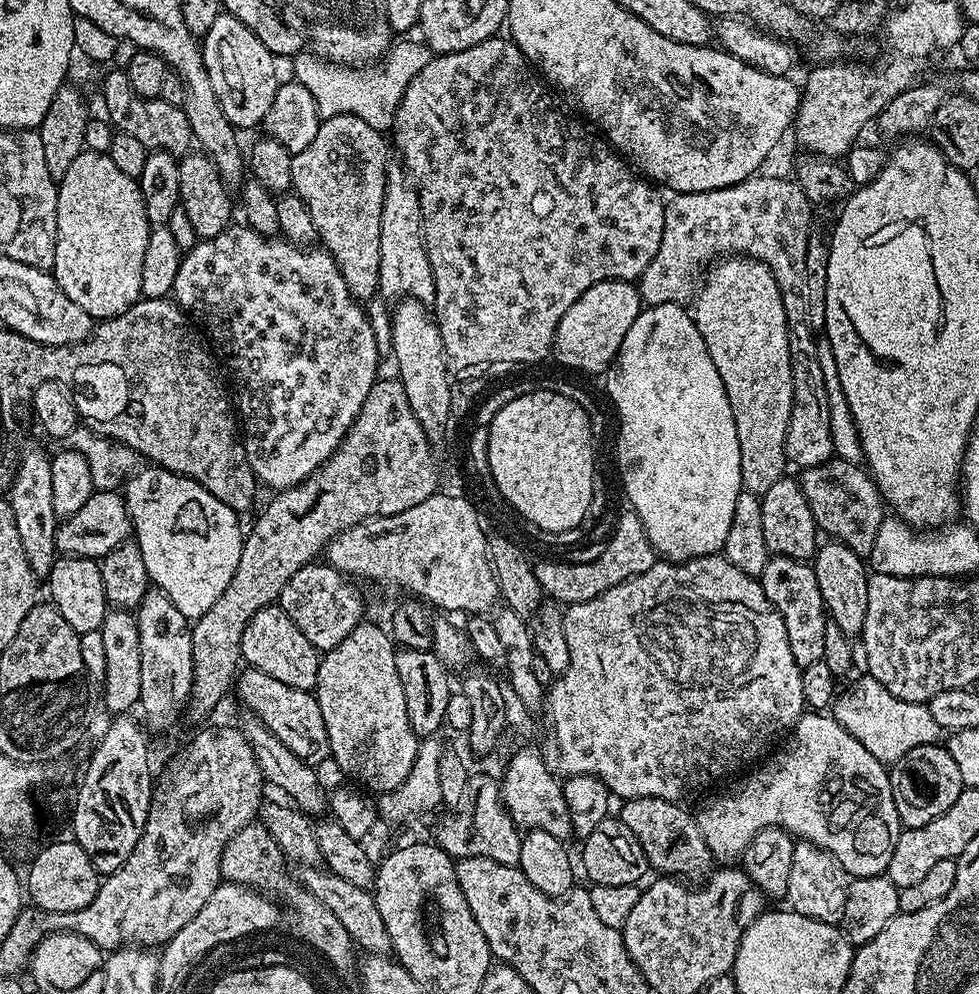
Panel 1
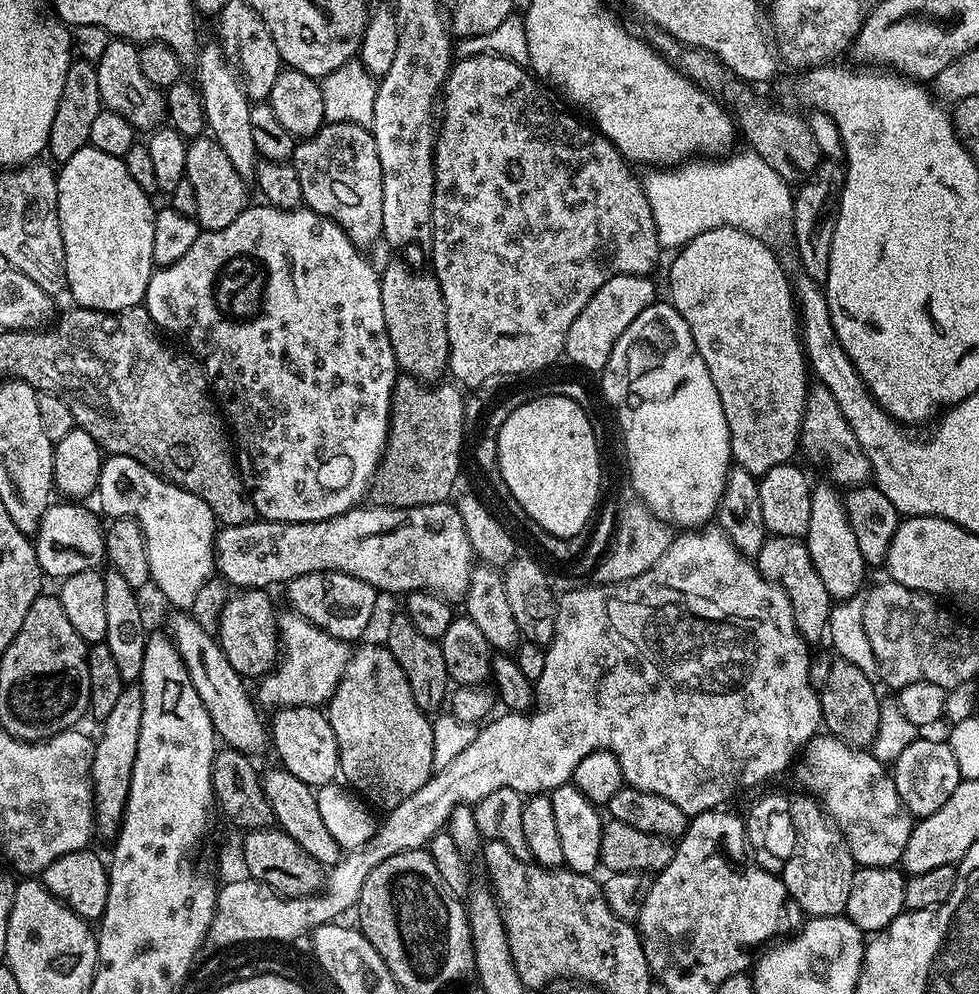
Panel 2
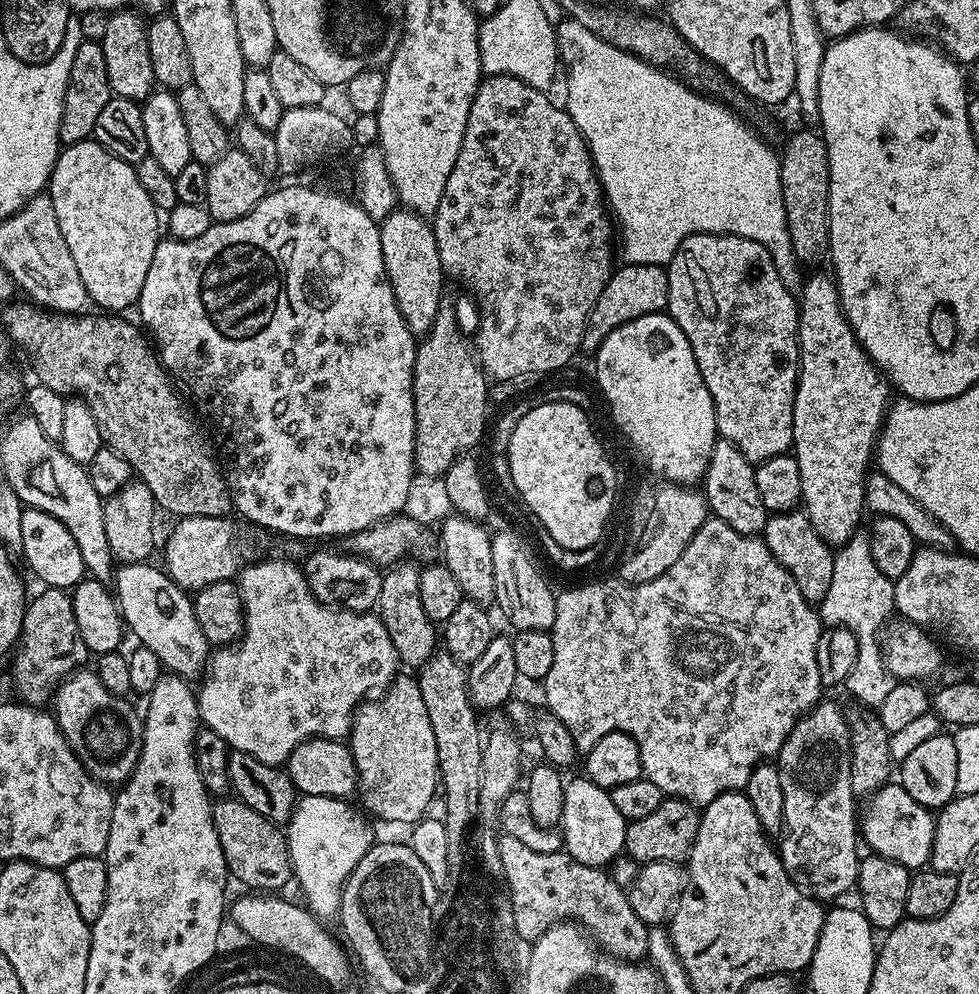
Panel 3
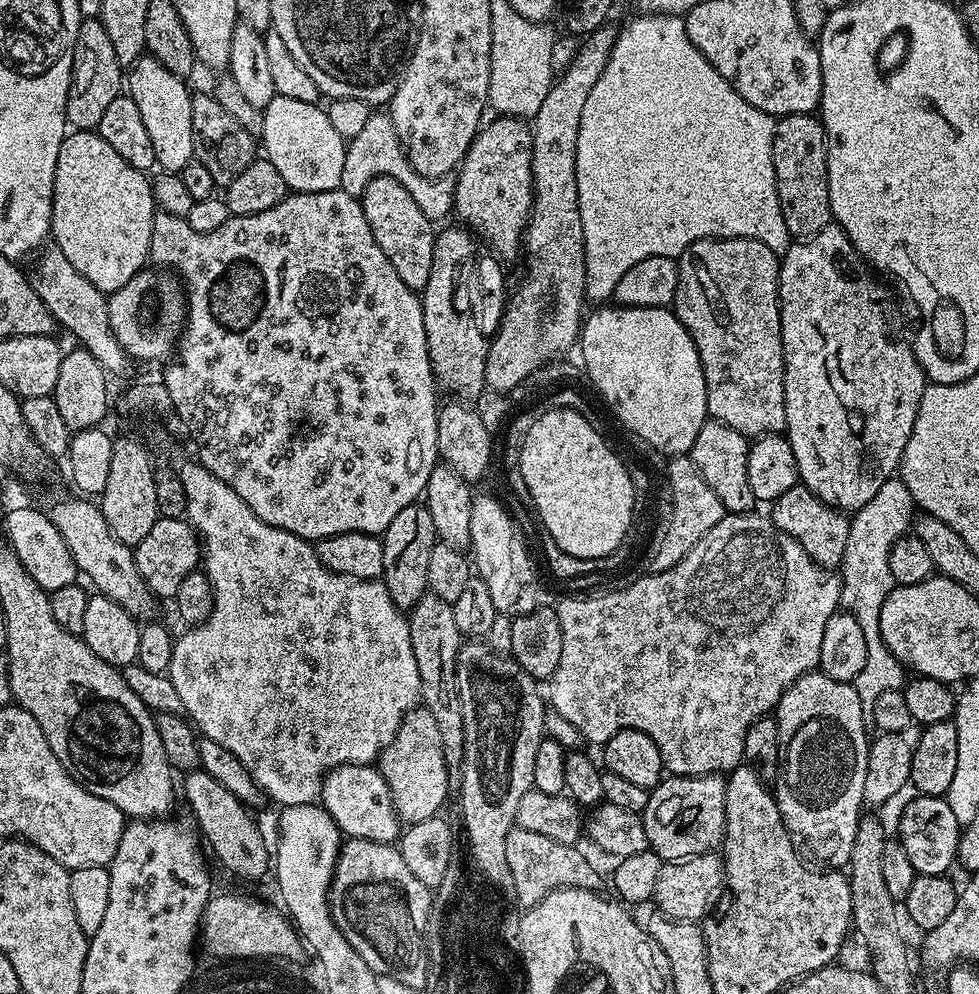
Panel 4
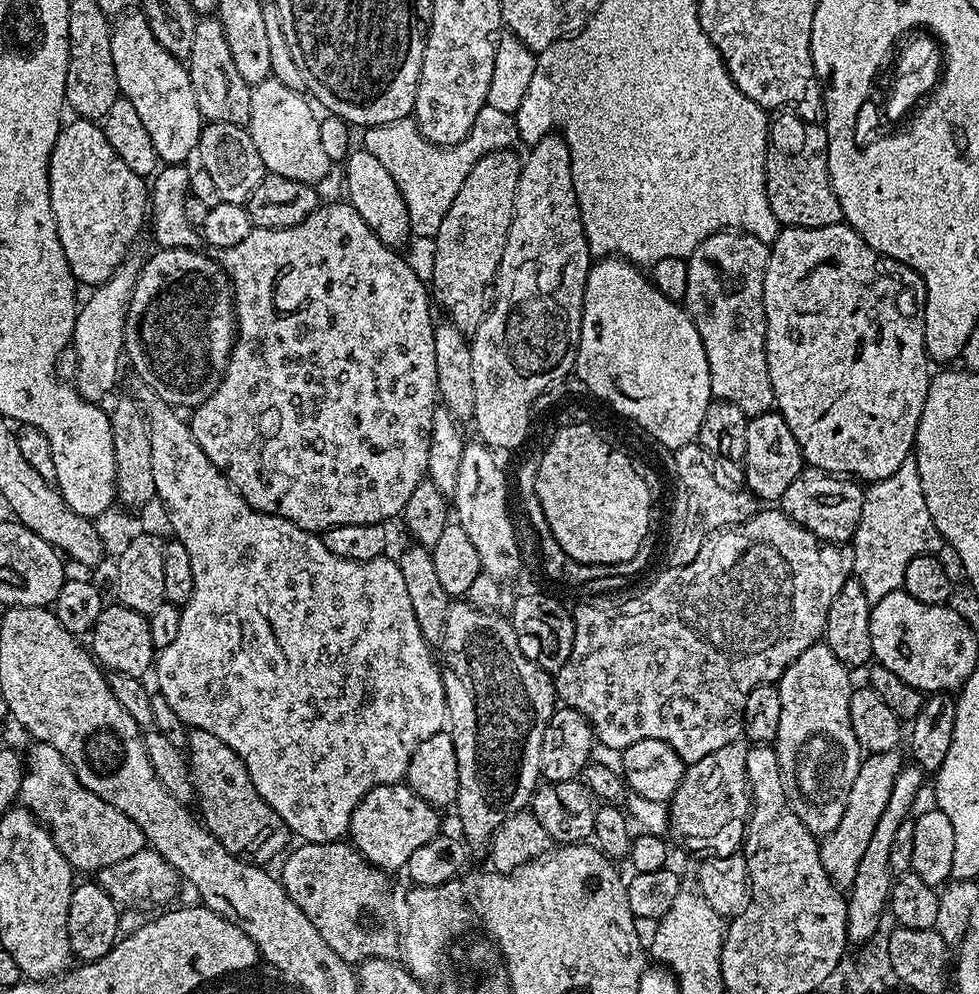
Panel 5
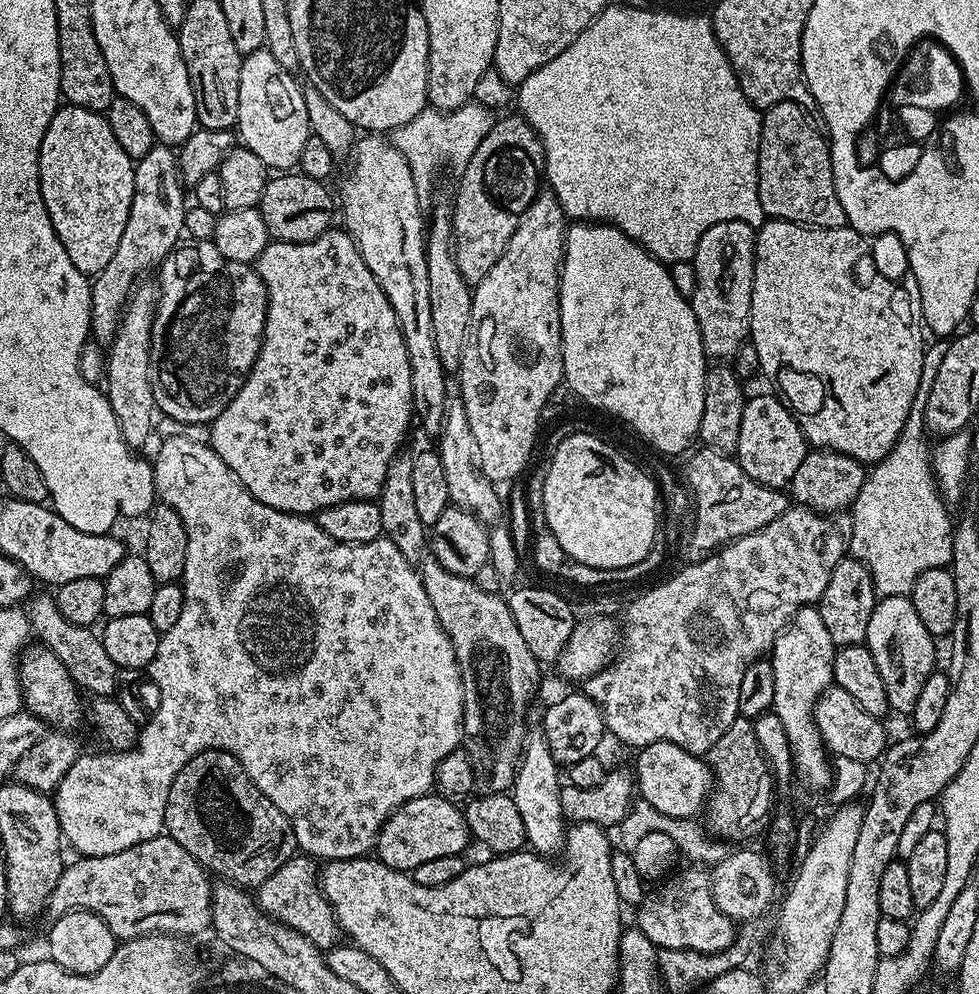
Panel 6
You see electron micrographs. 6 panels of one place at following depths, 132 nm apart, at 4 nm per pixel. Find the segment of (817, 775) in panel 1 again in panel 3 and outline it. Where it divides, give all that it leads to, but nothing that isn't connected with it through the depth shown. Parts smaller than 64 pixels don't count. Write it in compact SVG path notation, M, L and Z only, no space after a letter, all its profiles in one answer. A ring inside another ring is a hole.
M888 782L885 786L877 789L871 795L867 797L866 803L862 808L862 819L859 821L858 828L862 833L862 840L869 844L871 851L877 856L885 856L891 860L897 860L900 864L905 864L909 870L920 870L925 867L931 861L932 858L932 843L934 842L934 830L936 829L936 817L929 809L923 808L918 802L914 802L914 798L910 798L910 794L906 794L906 790L898 782Z

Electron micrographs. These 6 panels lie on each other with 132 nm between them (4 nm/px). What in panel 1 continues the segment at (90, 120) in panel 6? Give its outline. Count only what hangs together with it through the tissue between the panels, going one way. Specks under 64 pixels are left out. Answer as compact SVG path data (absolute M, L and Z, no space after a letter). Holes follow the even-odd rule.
M82 151L70 170L58 182L58 218L56 219L56 245L54 246L54 266L51 273L66 298L78 302L86 314L97 321L108 320L122 314L141 299L142 258L146 254L146 242L150 225L146 218L146 206L137 181L131 180L103 152Z

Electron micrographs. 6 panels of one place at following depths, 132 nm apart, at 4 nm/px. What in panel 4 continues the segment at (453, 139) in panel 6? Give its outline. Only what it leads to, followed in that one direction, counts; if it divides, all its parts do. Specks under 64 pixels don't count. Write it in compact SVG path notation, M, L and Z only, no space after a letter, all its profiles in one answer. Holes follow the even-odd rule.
M369 114L363 130L354 134L352 140L347 141L339 191L359 198L364 195L364 187L376 176L389 176L394 178L394 182L402 182L402 186L406 186L410 198L414 198L415 204L421 208L422 214L426 214L426 218L430 221L439 222L447 212L449 215L453 211L452 203L456 193L455 179L448 176L433 178L418 174L418 170L414 170L414 166L410 166L408 153L394 130L391 115L388 114L384 114L384 116Z

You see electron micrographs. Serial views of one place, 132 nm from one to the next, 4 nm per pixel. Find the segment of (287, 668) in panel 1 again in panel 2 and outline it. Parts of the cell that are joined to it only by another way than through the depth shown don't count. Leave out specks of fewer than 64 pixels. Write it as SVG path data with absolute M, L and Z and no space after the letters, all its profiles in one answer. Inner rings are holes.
M245 588L235 594L237 596L230 597L220 612L220 648L226 654L226 662L230 662L240 676L260 678L271 672L278 660L278 608L272 605L269 593L263 588Z

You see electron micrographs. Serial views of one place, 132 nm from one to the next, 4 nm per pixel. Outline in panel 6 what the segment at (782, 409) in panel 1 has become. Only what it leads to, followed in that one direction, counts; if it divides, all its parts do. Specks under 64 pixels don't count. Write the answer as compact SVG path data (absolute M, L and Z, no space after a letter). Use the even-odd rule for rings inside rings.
M718 222L702 234L698 250L691 263L696 271L696 285L690 297L694 318L702 334L704 355L716 362L724 362L740 347L745 347L752 301L754 262L756 261L756 233L746 222Z

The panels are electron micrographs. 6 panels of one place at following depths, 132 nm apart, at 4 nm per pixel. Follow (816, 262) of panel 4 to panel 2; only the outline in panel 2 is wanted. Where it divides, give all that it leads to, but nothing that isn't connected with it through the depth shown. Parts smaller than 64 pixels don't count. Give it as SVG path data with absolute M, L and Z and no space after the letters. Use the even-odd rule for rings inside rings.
M817 483L812 489L810 526L802 539L810 550L810 562L814 562L814 570L818 570L818 578L822 578L822 586L826 586L833 601L851 600L864 582L866 565L862 550L858 550L858 538L854 538L854 530L850 530L850 518L846 518L841 493L836 493L831 483L823 483Z

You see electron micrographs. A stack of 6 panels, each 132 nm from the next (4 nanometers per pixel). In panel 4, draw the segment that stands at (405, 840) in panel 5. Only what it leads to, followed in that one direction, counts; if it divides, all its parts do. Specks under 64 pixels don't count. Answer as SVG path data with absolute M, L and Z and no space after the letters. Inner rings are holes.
M343 764L332 769L324 777L319 803L340 827L341 833L353 840L390 844L402 831L402 821L396 814L390 786L386 786L386 778L382 778L379 767L372 764Z

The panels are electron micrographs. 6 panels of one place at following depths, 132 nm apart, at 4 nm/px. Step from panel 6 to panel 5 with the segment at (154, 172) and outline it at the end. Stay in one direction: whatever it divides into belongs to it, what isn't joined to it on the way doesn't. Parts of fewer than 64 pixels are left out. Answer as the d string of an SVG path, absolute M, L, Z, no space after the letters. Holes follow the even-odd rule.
M129 254L128 257L124 259L124 261L121 262L121 264L118 266L118 270L116 273L114 273L108 281L106 281L104 284L93 287L91 289L92 292L88 296L88 301L81 303L79 305L77 314L76 314L76 321L74 322L74 330L72 331L72 339L70 341L70 346L74 350L77 351L78 356L78 366L77 366L77 372L74 379L74 387L76 389L77 394L84 400L87 400L89 404L100 404L101 402L104 402L104 399L107 398L108 395L111 394L112 391L116 388L116 379L120 376L120 360L122 364L122 357L125 355L126 349L124 346L124 327L126 326L126 314L128 313L128 303L130 302L130 294L134 290L134 286L138 282L138 274L140 273L140 266L141 266L142 260L141 257L136 257L136 254Z

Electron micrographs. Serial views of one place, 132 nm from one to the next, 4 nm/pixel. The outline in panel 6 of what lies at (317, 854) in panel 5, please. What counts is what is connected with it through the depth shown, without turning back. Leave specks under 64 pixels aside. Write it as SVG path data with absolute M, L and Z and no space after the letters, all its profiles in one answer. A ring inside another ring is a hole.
M297 854L286 861L266 882L262 882L255 893L256 903L260 909L272 917L277 924L285 924L298 934L302 934L314 946L321 950L335 948L342 940L342 929L336 915L332 912L330 902L320 891L318 864L315 859L304 854Z

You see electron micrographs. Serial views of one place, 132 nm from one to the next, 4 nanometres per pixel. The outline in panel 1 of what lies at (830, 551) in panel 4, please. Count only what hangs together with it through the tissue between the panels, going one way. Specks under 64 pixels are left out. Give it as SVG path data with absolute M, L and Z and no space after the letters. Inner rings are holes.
M772 556L766 562L766 570L762 570L758 579L766 598L770 598L772 605L780 612L786 626L786 638L790 638L790 654L794 654L794 662L798 662L798 666L803 670L810 666L810 662L822 660L828 617L822 602L822 590L818 590L818 578L811 563L785 556Z

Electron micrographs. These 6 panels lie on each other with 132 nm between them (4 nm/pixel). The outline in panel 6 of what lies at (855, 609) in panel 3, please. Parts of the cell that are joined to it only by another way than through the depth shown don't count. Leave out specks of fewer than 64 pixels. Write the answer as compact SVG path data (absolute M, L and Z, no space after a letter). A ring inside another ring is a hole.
M921 386L910 402L910 414L906 414L906 426L898 442L883 460L871 465L865 475L862 490L850 509L852 517L852 536L848 539L848 552L851 559L860 560L870 570L877 597L908 596L918 574L931 568L948 568L952 563L952 533L954 520L948 517L949 505L940 495L936 477L932 475L932 458L930 455L930 434L924 426L926 420L926 402L930 402L930 390Z

